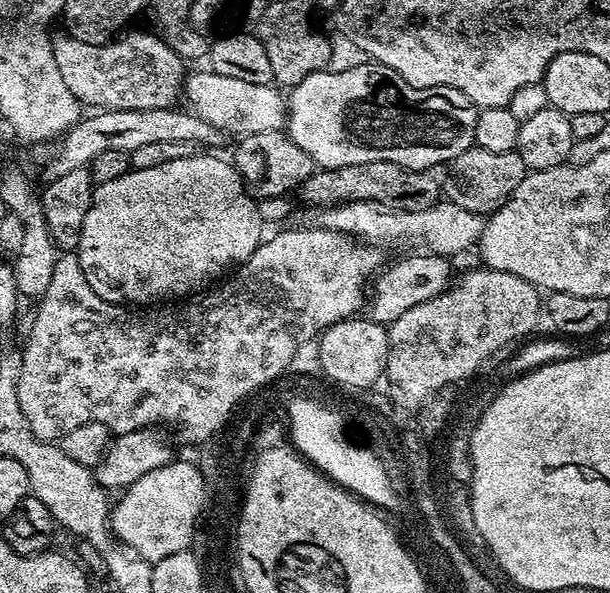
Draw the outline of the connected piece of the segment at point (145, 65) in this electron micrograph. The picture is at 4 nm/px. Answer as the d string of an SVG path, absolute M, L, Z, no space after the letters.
M67 32L53 37L54 61L66 88L85 107L100 110L170 110L185 93L186 62L155 32L113 37L106 42L78 40Z

